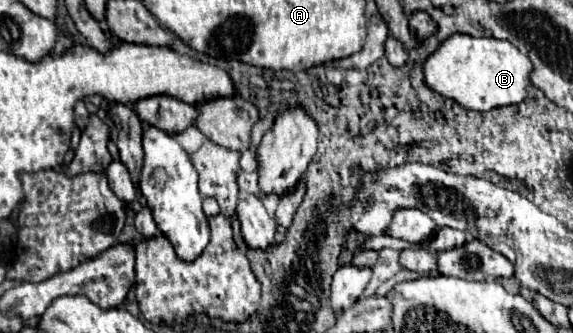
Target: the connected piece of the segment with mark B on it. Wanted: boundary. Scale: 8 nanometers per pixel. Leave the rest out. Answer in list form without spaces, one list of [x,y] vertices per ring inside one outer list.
[[[454,35],[448,37],[424,63],[424,81],[436,93],[458,101],[466,109],[490,111],[494,107],[518,105],[528,97],[532,61],[510,41],[494,37]]]

